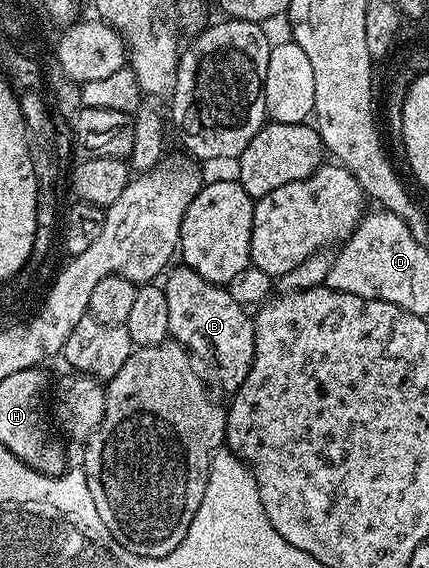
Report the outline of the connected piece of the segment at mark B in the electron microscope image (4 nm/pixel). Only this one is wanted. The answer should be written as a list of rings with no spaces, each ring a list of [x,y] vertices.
[[[183,263],[178,264],[178,269],[172,269],[168,270],[163,281],[163,288],[167,295],[169,337],[188,351],[206,382],[218,394],[232,395],[239,387],[243,387],[243,379],[247,379],[247,371],[251,371],[251,363],[255,359],[255,331],[250,314],[245,314],[248,313],[246,306],[235,303],[235,299],[231,299],[226,286],[216,285],[203,279],[203,275],[188,269]]]

